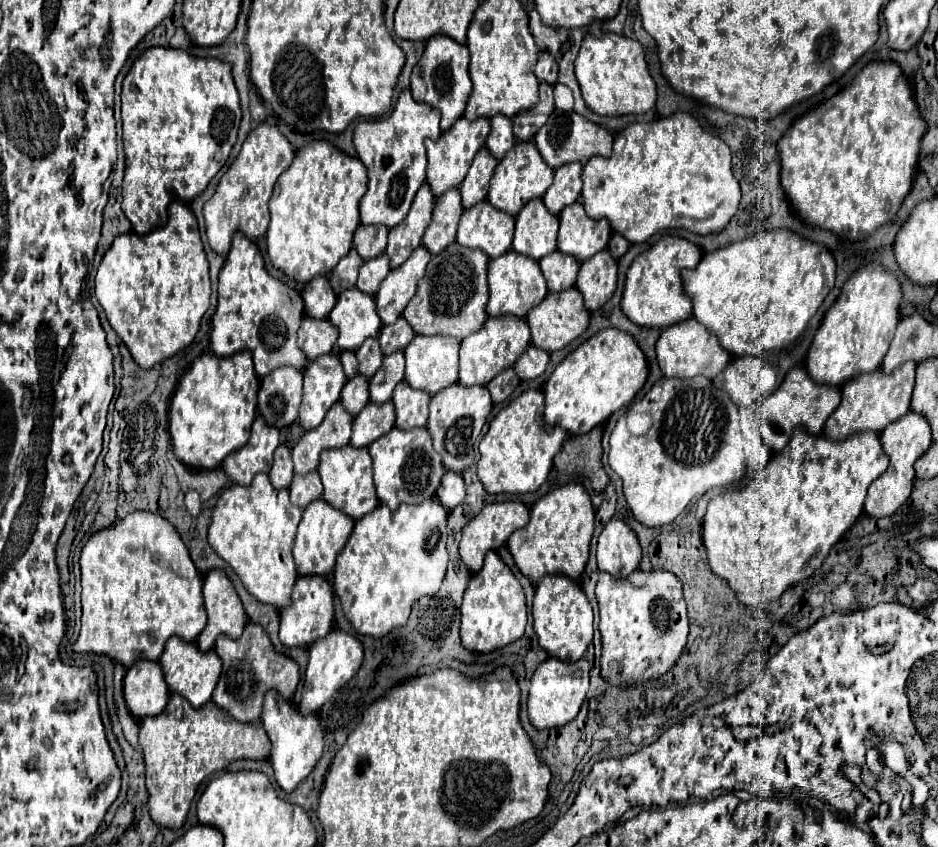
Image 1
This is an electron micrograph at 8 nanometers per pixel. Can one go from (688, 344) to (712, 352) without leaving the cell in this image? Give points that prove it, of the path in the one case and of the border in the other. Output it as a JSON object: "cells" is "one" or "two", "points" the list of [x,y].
{"cells":"one","points":[[700,357]]}

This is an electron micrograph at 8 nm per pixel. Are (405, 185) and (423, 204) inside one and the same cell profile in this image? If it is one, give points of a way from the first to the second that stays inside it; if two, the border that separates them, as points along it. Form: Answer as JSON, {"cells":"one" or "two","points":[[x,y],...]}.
{"cells":"two","points":[[390,229],[400,224],[408,216],[419,188],[426,181]]}

